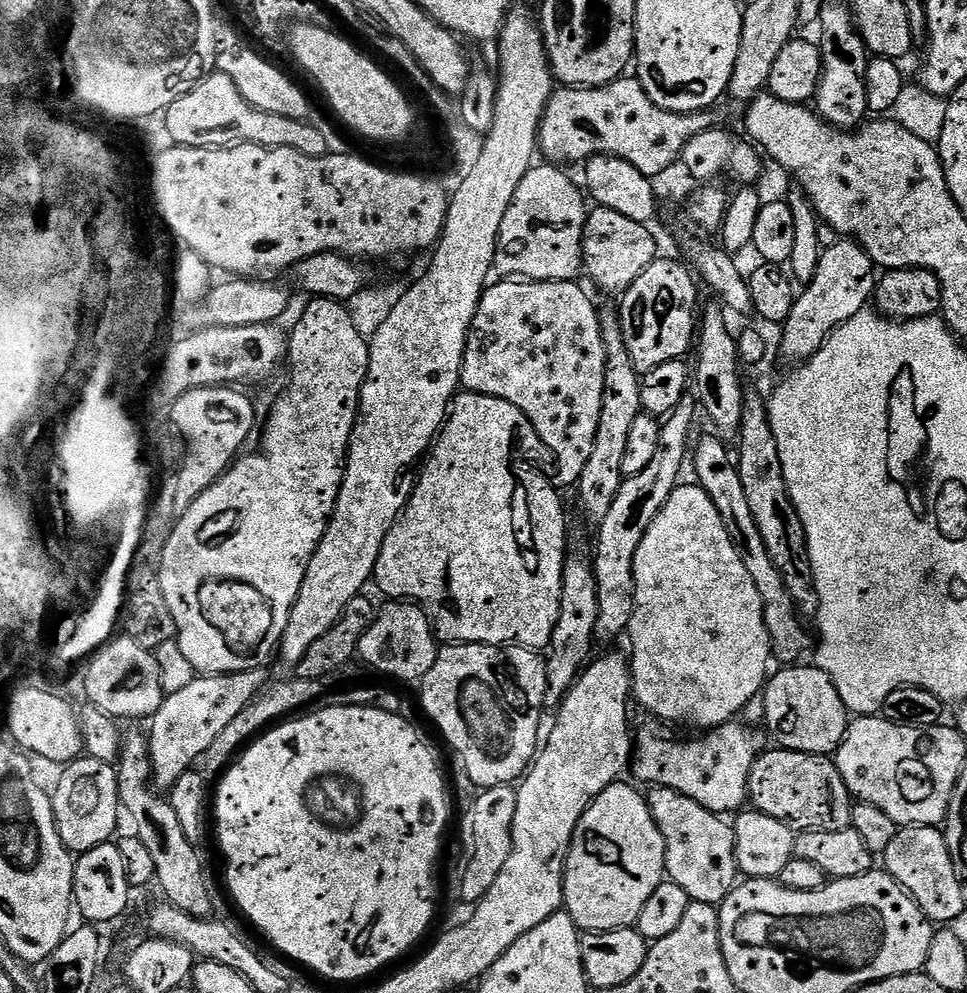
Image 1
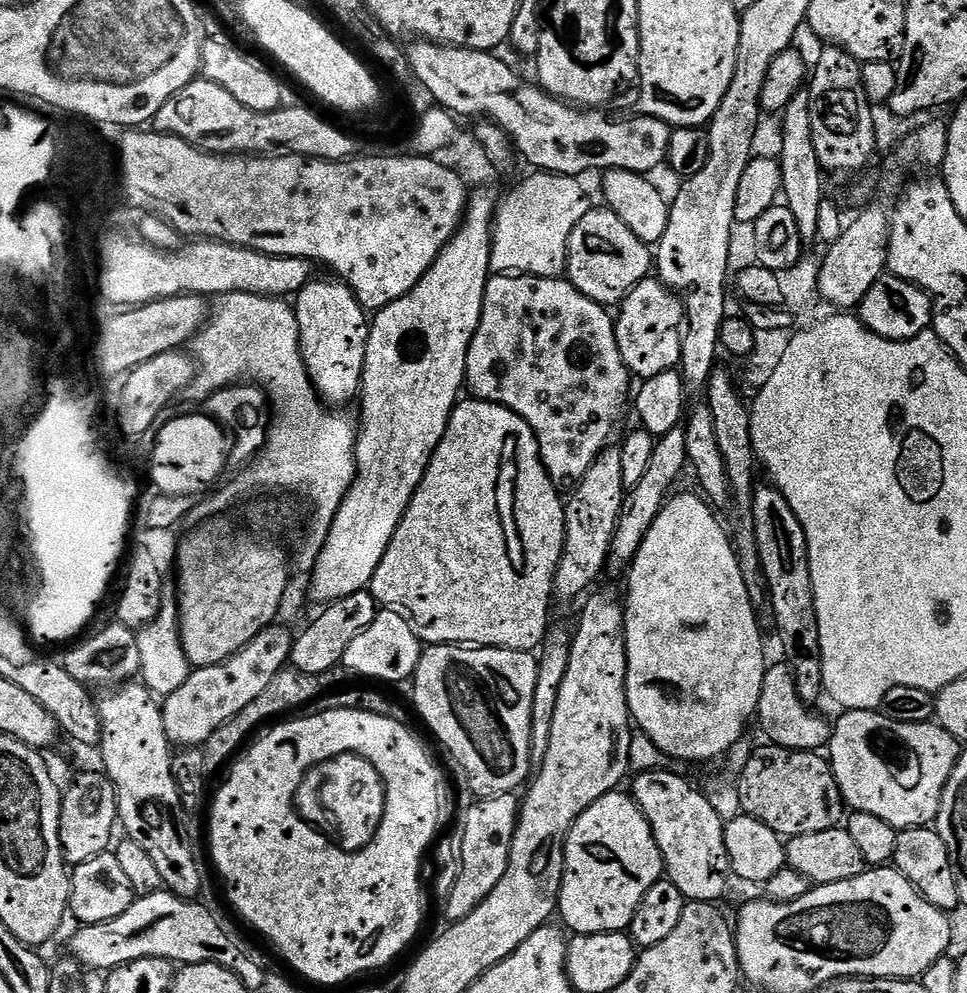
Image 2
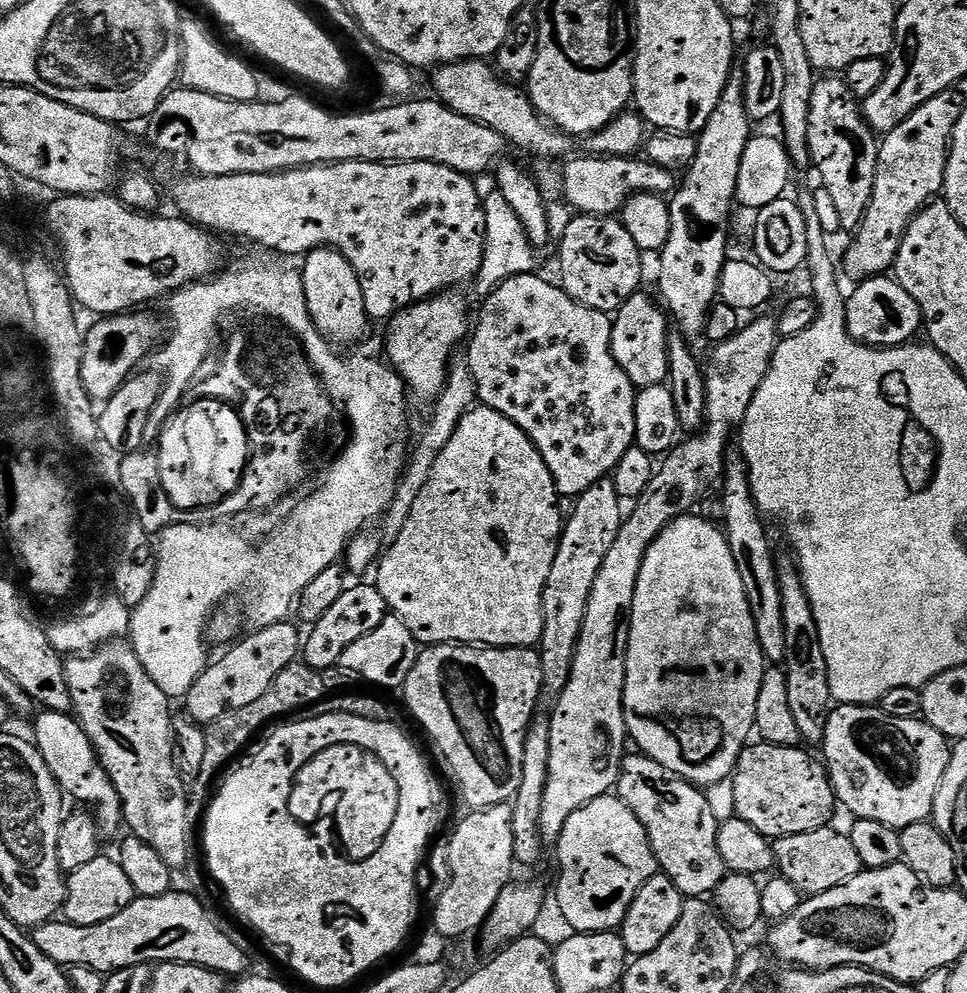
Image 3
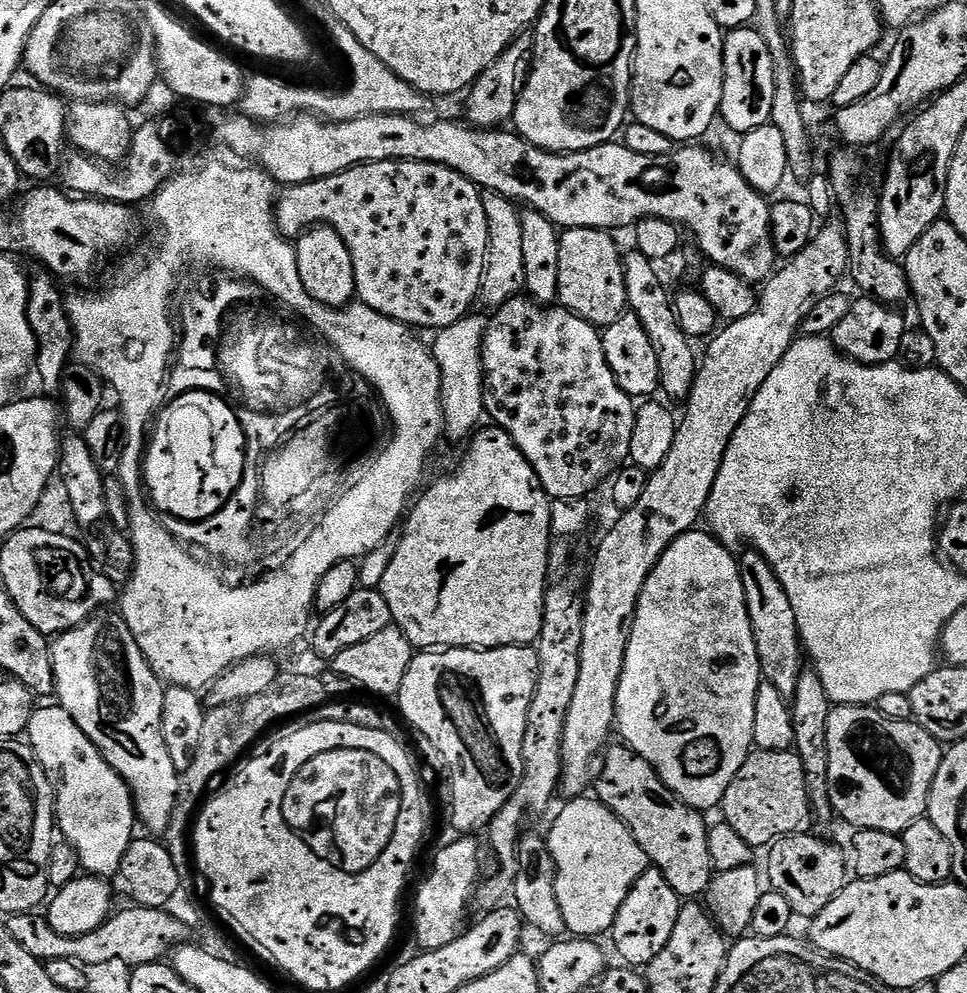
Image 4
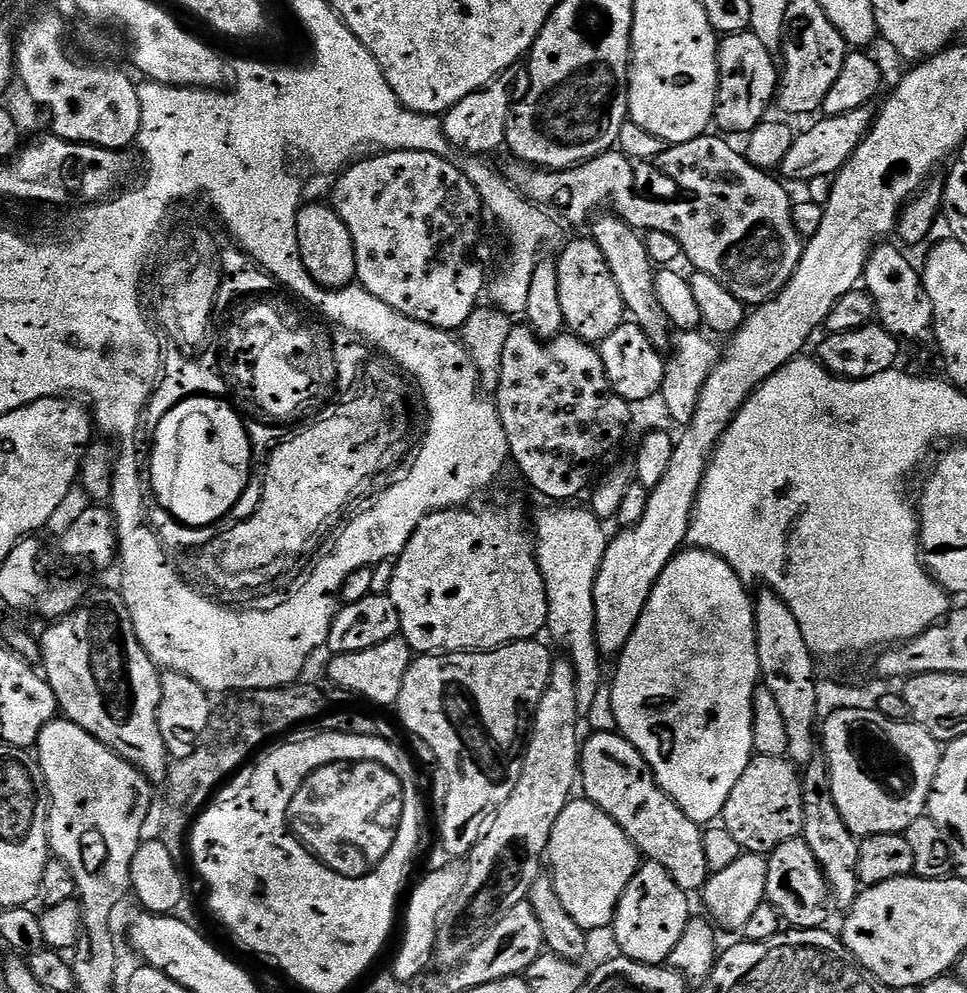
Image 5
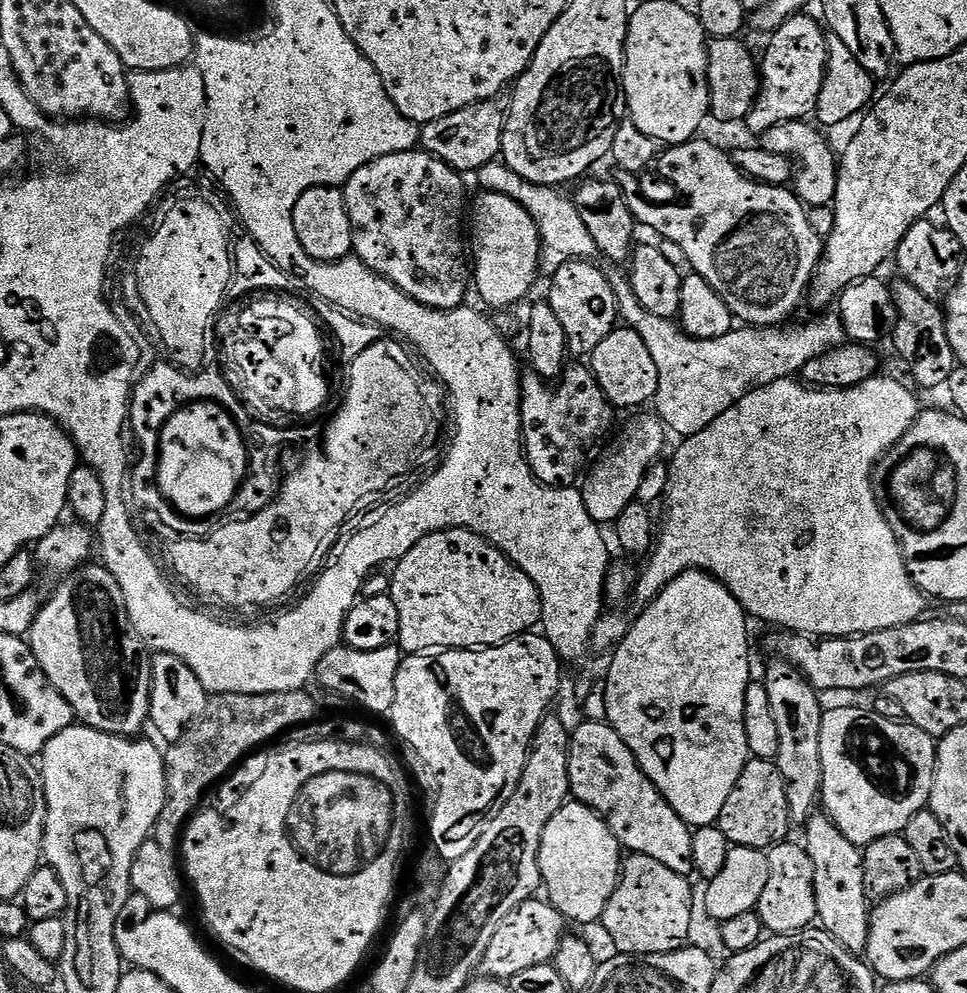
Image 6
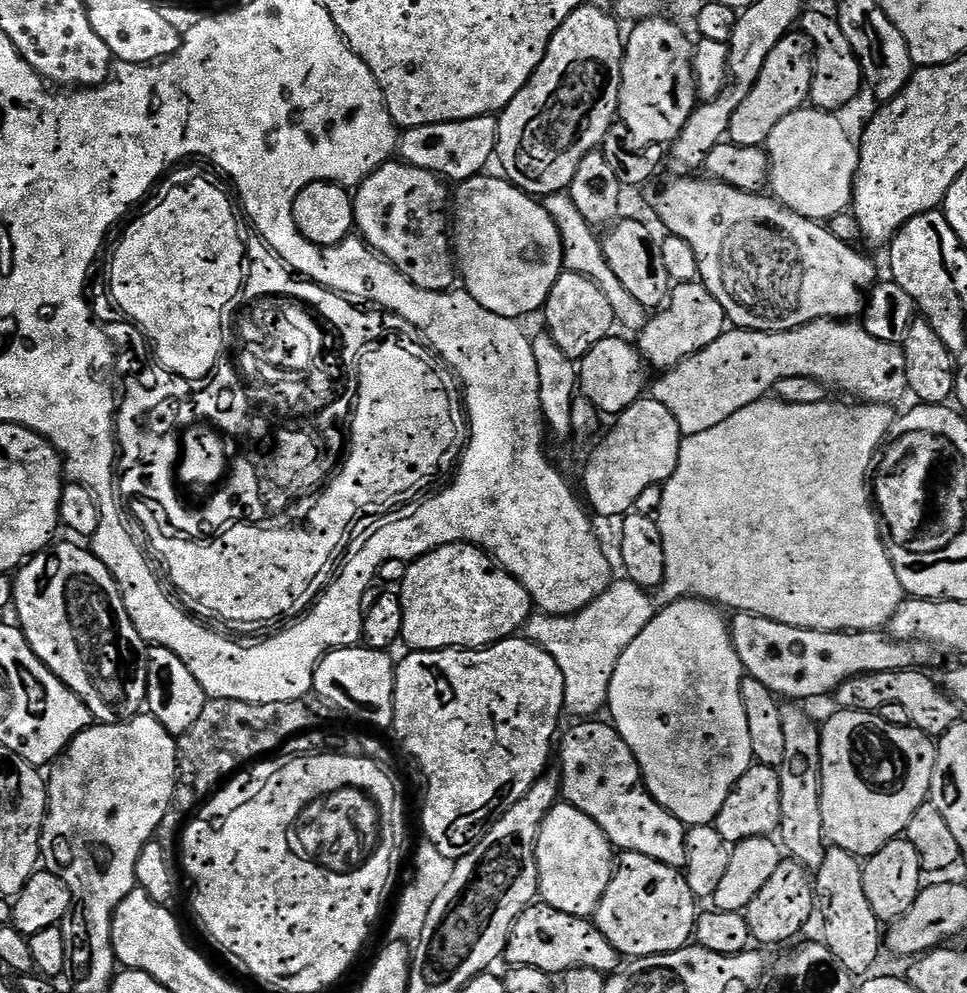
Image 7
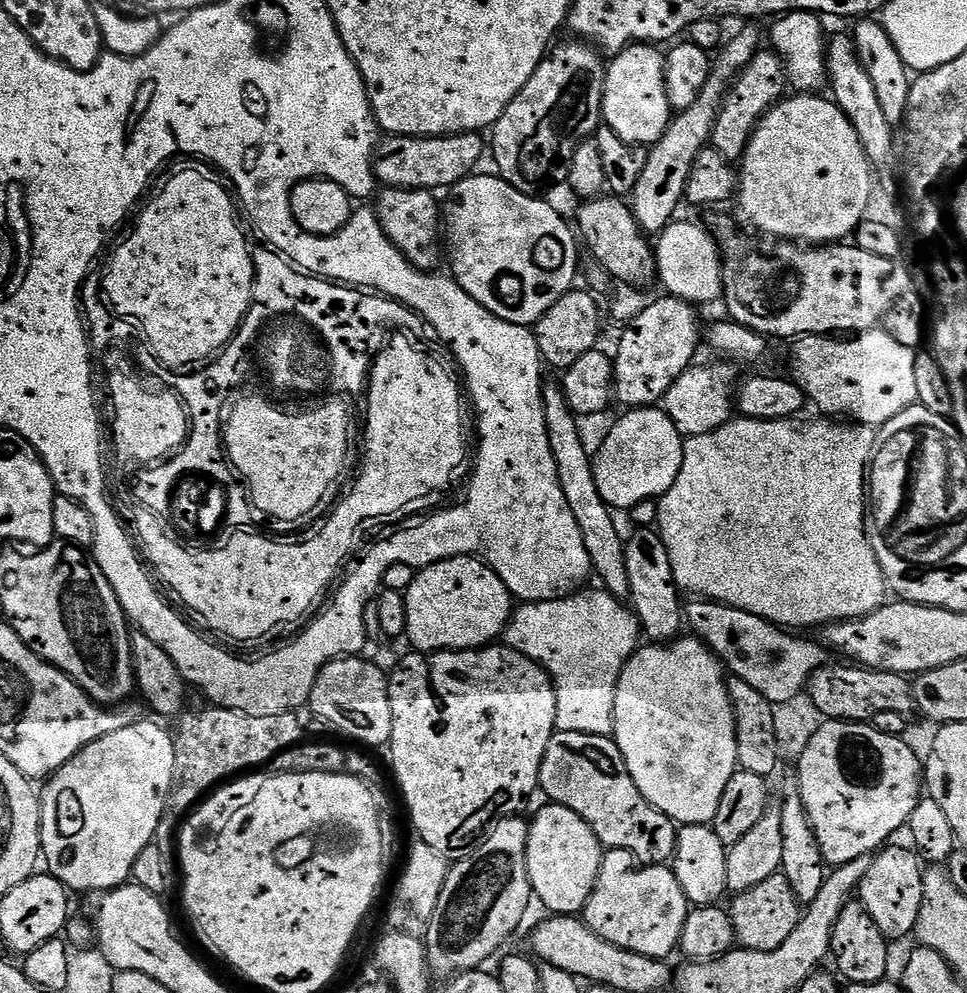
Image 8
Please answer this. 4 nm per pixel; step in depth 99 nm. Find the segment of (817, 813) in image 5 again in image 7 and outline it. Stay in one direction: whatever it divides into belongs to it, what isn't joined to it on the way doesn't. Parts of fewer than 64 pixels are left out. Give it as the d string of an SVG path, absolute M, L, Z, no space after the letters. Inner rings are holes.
M829 847L822 866L814 874L814 908L824 927L823 943L849 975L867 975L882 952L882 922L870 910L866 889L862 887L864 869L861 861L841 848Z

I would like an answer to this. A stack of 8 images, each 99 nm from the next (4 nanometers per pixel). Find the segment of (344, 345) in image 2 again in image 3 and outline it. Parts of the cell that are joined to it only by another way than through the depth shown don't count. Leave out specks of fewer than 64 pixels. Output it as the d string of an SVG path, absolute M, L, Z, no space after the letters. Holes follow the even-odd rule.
M315 248L313 252L307 253L304 262L302 275L306 290L306 306L310 310L314 326L325 340L333 345L359 345L365 339L364 331L367 330L368 324L370 325L370 317L366 314L366 302L362 298L362 286L354 266L346 262L341 252L332 248Z

